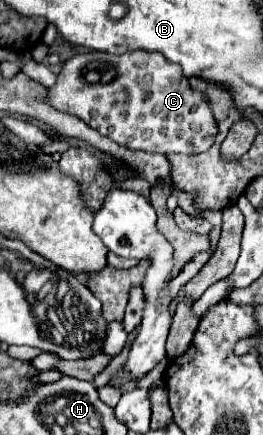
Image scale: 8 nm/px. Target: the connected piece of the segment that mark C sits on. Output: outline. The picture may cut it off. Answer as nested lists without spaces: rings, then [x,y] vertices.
[[[131,51],[123,55],[107,55],[107,53],[77,53],[67,59],[57,75],[55,85],[47,91],[47,103],[53,109],[75,115],[101,135],[113,139],[119,145],[125,145],[135,151],[147,153],[203,153],[207,151],[217,135],[217,125],[211,113],[211,105],[207,105],[207,97],[201,91],[193,91],[189,81],[181,75],[181,67],[169,63],[159,53],[147,51]]]

